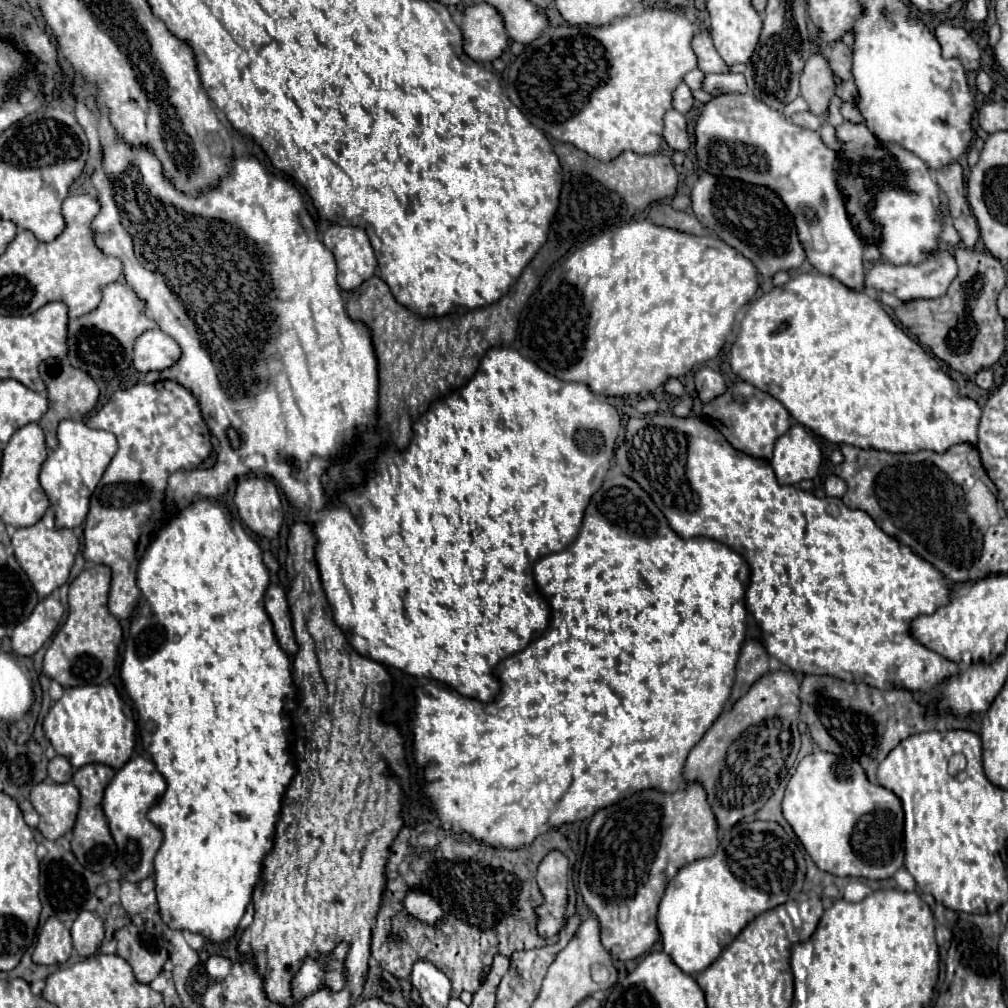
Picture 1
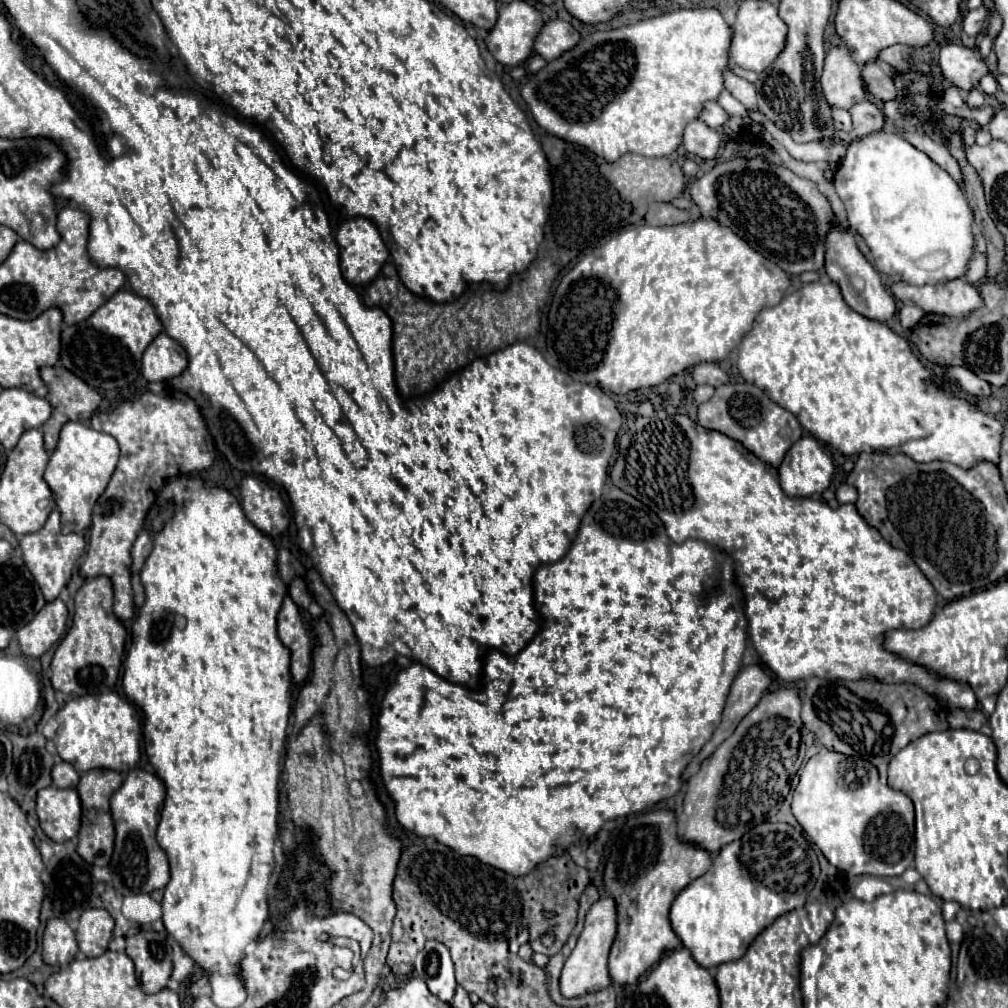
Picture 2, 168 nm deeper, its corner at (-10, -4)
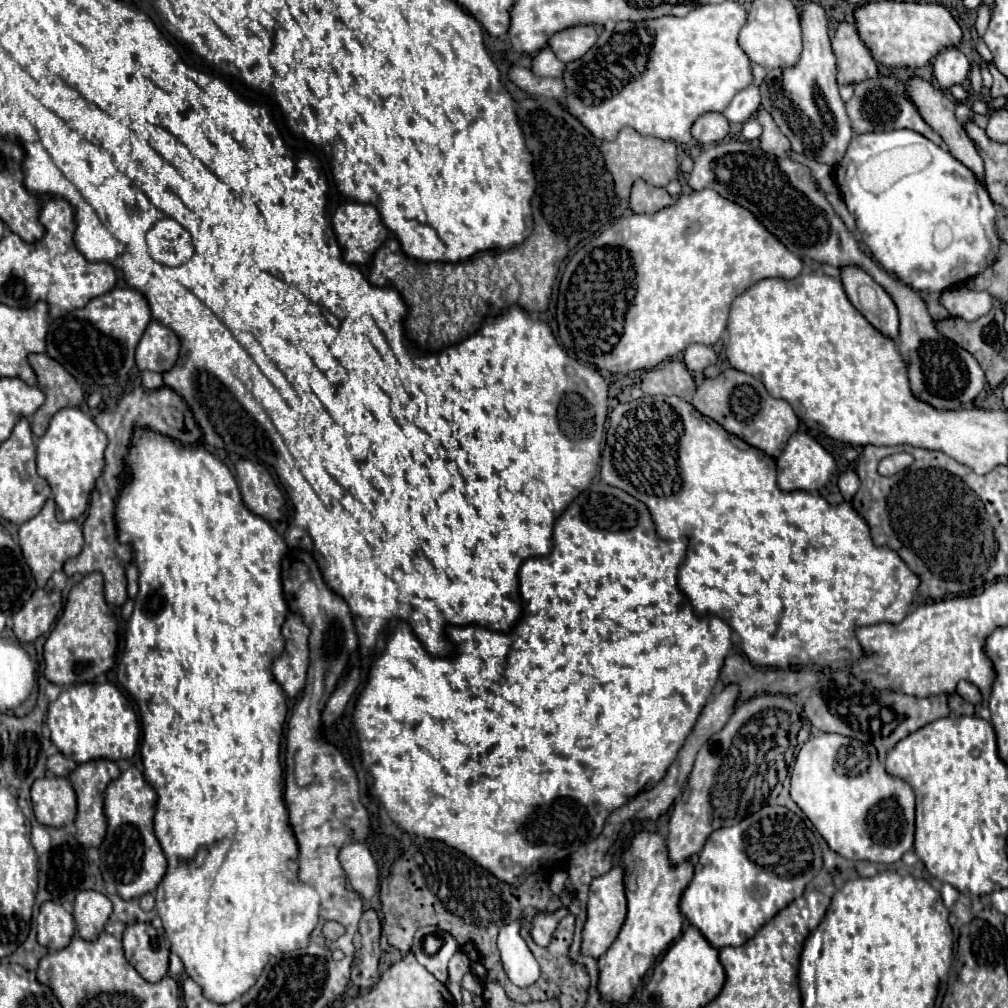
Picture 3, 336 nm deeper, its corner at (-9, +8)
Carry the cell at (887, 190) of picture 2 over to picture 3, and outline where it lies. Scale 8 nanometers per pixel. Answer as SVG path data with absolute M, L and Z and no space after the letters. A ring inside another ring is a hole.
M913 130L853 134L843 160L835 166L835 182L849 212L855 216L857 230L873 258L887 272L897 274L907 286L921 288L919 292L941 292L961 286L997 256L999 236L993 228L995 206L987 190L975 174L947 150Z

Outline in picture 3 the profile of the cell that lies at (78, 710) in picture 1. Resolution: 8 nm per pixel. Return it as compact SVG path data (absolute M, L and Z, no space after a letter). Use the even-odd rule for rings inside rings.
M111 682L73 684L65 688L59 698L49 704L47 726L59 752L71 756L75 762L133 758L139 746L137 714L123 692Z

